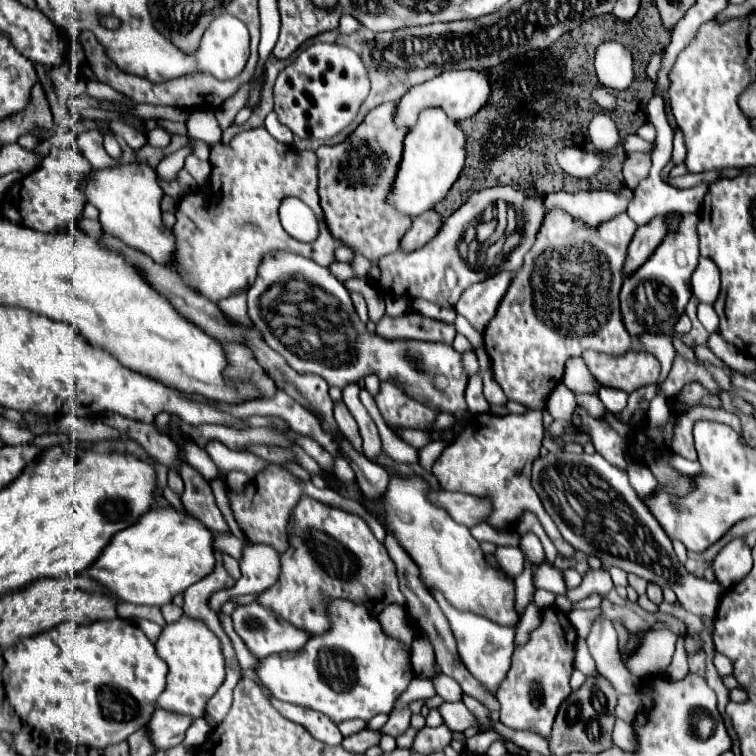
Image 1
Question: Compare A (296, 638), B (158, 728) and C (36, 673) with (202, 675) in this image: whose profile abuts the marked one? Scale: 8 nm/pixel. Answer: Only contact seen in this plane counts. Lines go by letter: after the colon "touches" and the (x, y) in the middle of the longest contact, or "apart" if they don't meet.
A: apart
B: touches (177, 712)
C: touches (165, 675)

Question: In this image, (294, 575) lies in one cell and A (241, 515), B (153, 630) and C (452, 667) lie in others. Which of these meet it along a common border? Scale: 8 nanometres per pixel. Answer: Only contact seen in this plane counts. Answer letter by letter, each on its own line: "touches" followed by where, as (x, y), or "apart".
A: touches (288, 524)
B: apart
C: touches (396, 574)

